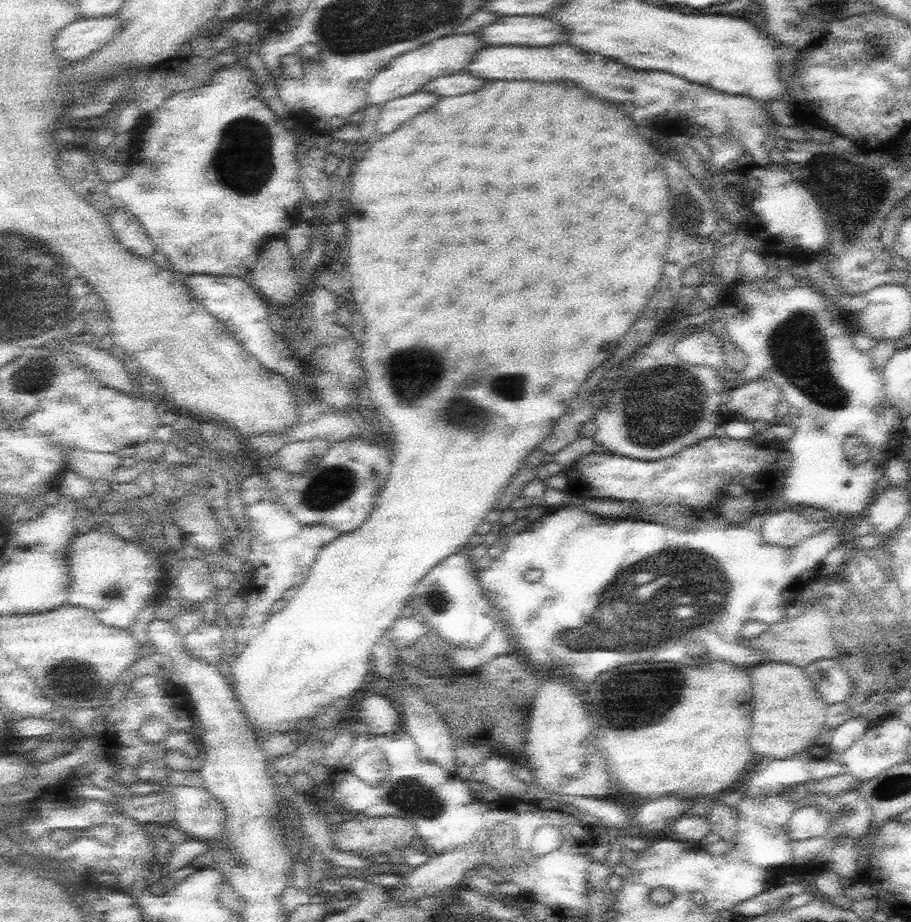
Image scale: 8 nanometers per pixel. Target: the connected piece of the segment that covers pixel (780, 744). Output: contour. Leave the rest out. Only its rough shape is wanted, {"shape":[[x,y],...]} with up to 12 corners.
{"shape":[[807,668],[752,670],[756,754],[791,758],[826,730]]}

